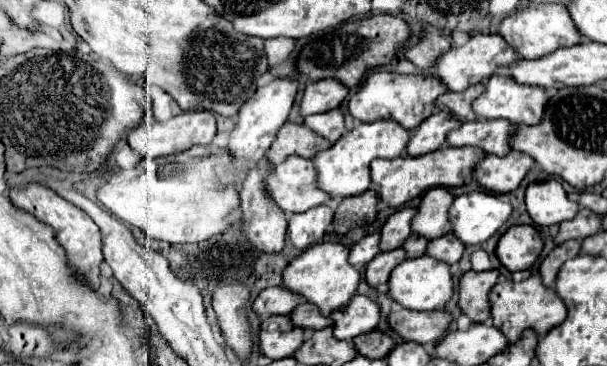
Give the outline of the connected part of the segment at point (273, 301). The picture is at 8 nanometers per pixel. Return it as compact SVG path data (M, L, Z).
M270 287L258 295L254 301L252 309L260 317L270 317L270 315L290 315L294 307L304 301L302 295L286 289L286 287Z

